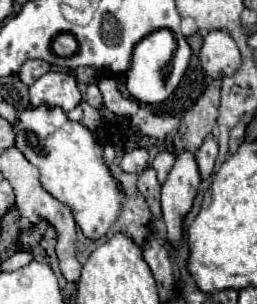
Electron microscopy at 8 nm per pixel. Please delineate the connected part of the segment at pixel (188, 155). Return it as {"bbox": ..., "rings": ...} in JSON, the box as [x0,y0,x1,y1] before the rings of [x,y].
{"bbox":[162,150,200,244],"rings":[[[190,150],[176,154],[176,162],[162,184],[162,216],[168,228],[168,240],[176,244],[182,238],[182,218],[190,212],[200,186],[196,156]]]}

